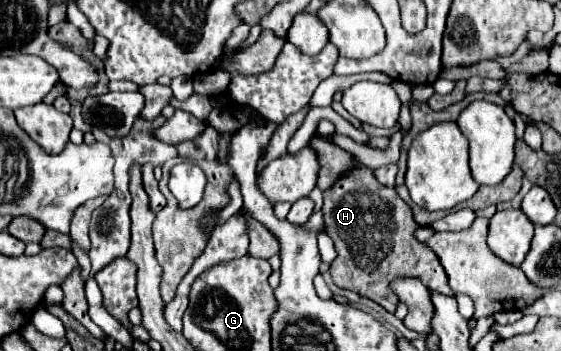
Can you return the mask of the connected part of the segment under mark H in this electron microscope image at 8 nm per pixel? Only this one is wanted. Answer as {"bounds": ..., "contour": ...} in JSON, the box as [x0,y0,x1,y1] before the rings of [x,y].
{"bounds":[323,163,453,313],"contour":[[[359,163],[337,179],[333,187],[323,191],[323,199],[325,231],[337,249],[329,271],[337,287],[355,291],[379,303],[389,313],[395,313],[399,303],[399,297],[391,289],[397,277],[417,277],[429,291],[453,295],[437,255],[413,237],[417,223],[413,221],[411,207],[397,195],[395,187],[383,187],[375,179],[373,169]]]}

